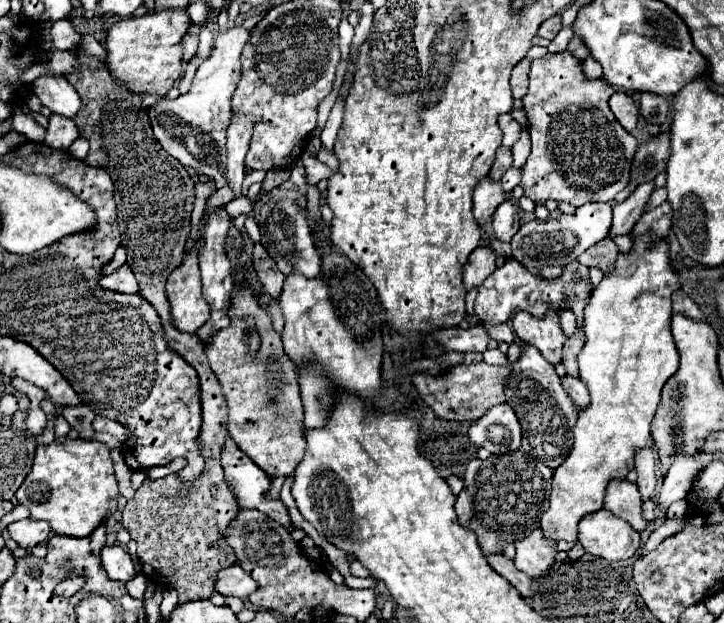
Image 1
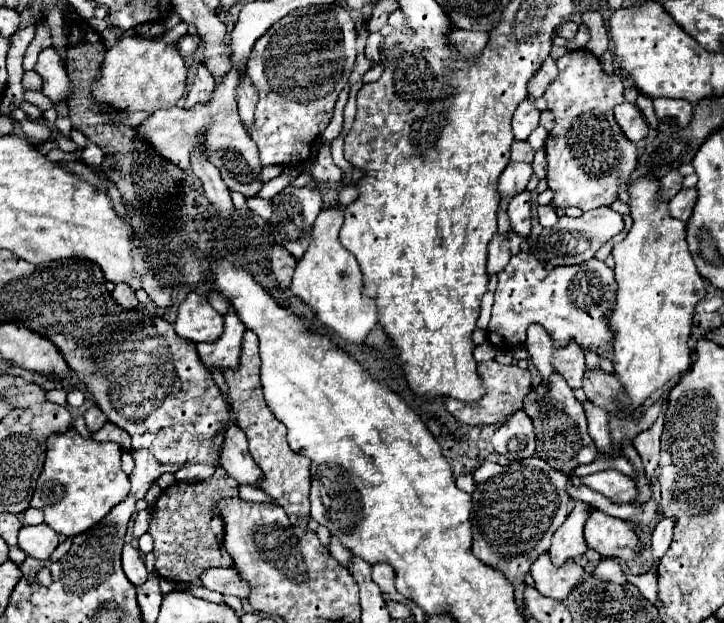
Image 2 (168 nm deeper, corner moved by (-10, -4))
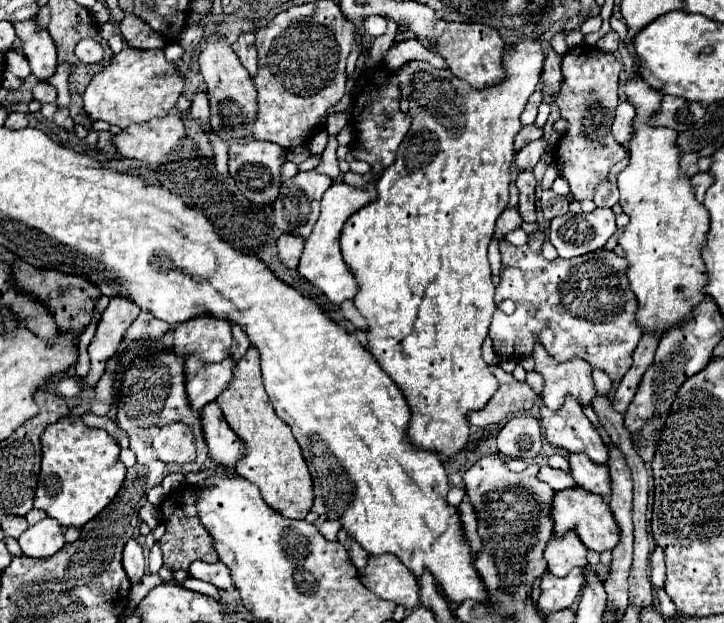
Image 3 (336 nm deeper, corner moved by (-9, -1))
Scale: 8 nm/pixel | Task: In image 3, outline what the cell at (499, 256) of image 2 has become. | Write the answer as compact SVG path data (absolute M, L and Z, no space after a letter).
M507 207L499 219L497 219L497 229L495 229L495 235L499 237L499 241L505 239L505 235L513 229L519 229L523 223L521 215L519 215L519 207Z

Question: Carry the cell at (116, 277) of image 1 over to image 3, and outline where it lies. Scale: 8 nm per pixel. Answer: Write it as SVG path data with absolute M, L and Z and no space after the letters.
M111 299L89 345L91 369L87 377L83 377L83 385L87 389L93 389L97 385L97 381L105 373L105 363L115 355L123 333L137 319L137 315L139 307L135 307L135 303L131 303L129 299Z

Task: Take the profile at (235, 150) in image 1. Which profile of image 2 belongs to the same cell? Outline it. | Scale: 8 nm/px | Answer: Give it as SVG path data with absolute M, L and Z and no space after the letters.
M244 78L244 82L240 84L240 92L238 92L238 112L240 112L240 118L246 126L246 130L250 130L254 124L256 102L258 102L258 98L256 98L254 86L248 82L248 78Z

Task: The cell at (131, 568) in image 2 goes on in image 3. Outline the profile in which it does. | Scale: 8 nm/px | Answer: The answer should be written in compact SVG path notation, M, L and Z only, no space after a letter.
M131 537L123 549L123 569L129 577L131 583L139 581L145 573L145 557L143 557L143 547Z

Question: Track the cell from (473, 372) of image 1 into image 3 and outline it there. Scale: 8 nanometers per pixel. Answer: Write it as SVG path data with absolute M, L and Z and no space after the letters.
M499 365L491 367L491 373L497 377L499 389L481 411L469 413L469 423L475 427L499 425L509 417L529 411L537 399L537 393L527 383L515 381L513 375L505 373Z

